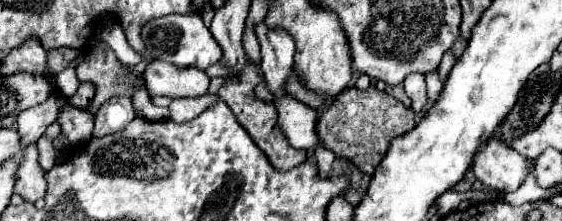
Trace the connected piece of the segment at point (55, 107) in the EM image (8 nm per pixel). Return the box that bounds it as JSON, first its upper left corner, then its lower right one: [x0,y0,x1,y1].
[16,93,66,149]

